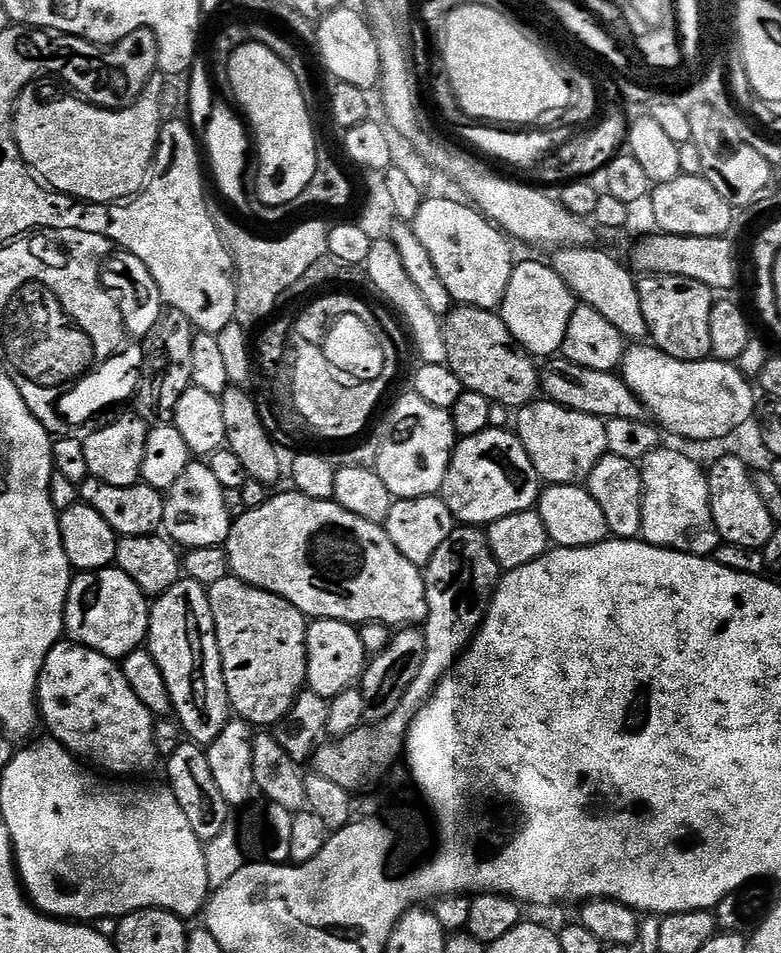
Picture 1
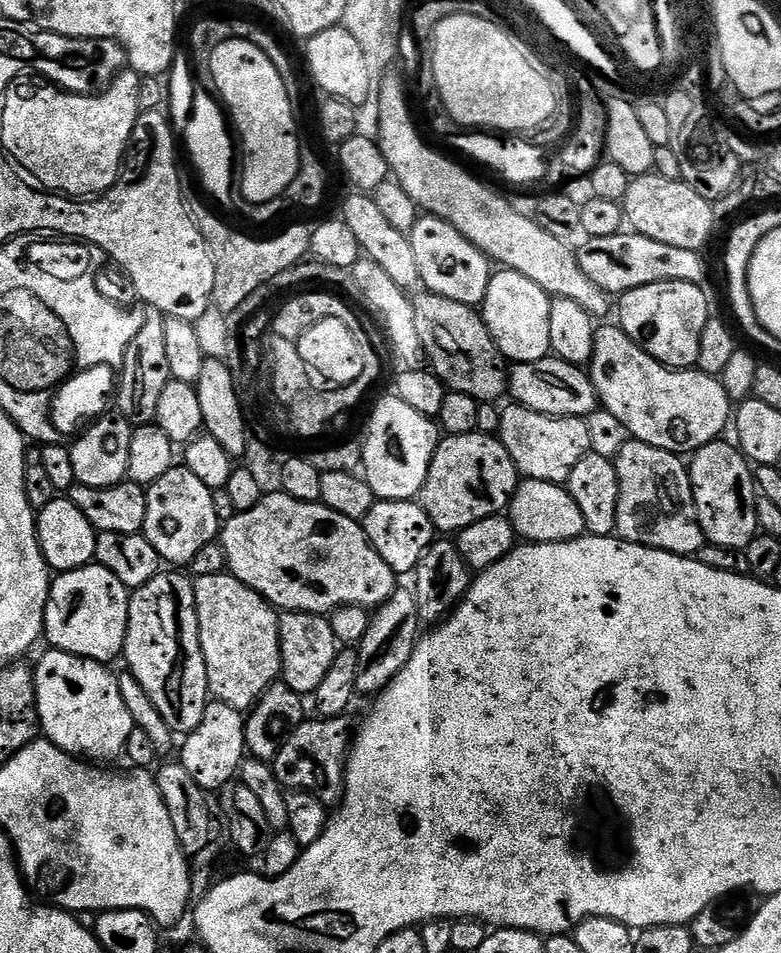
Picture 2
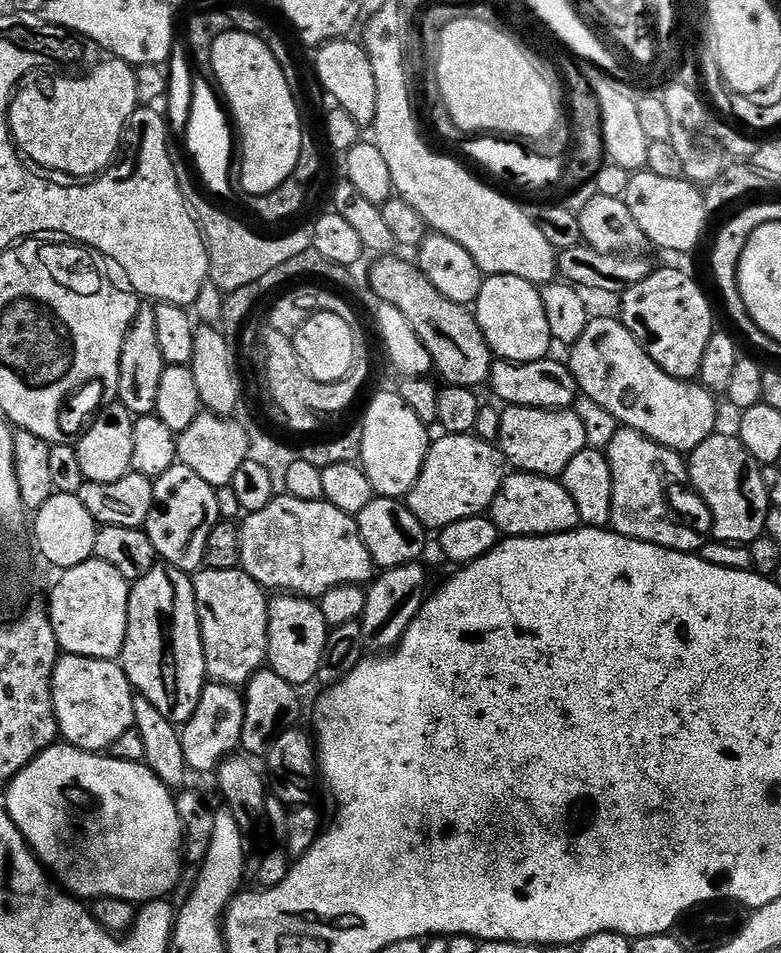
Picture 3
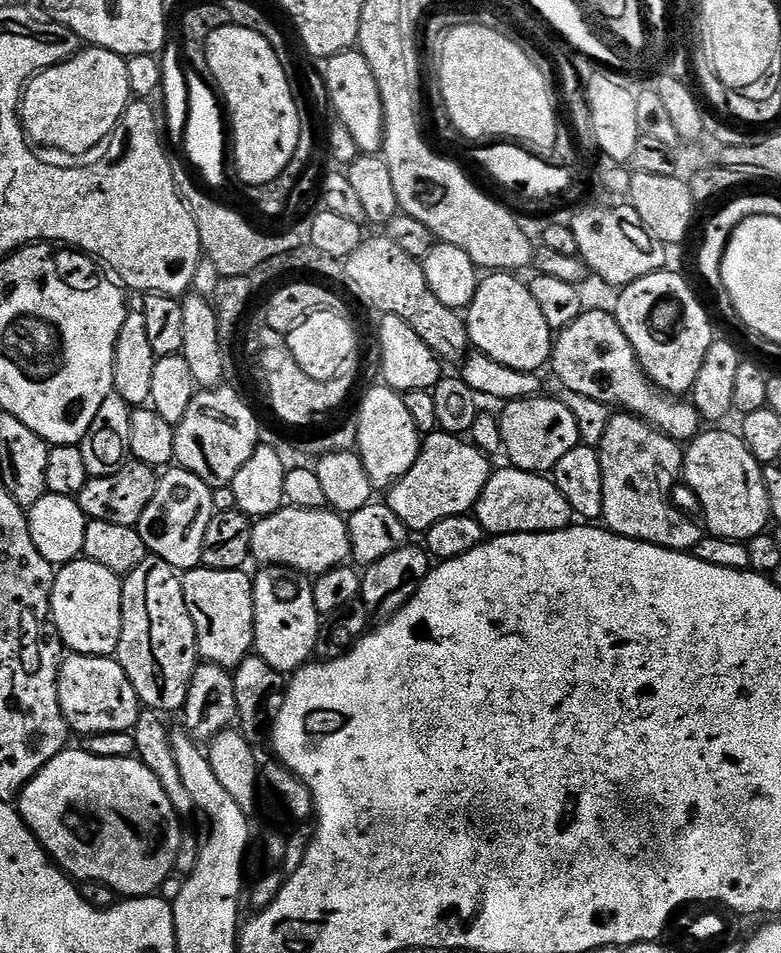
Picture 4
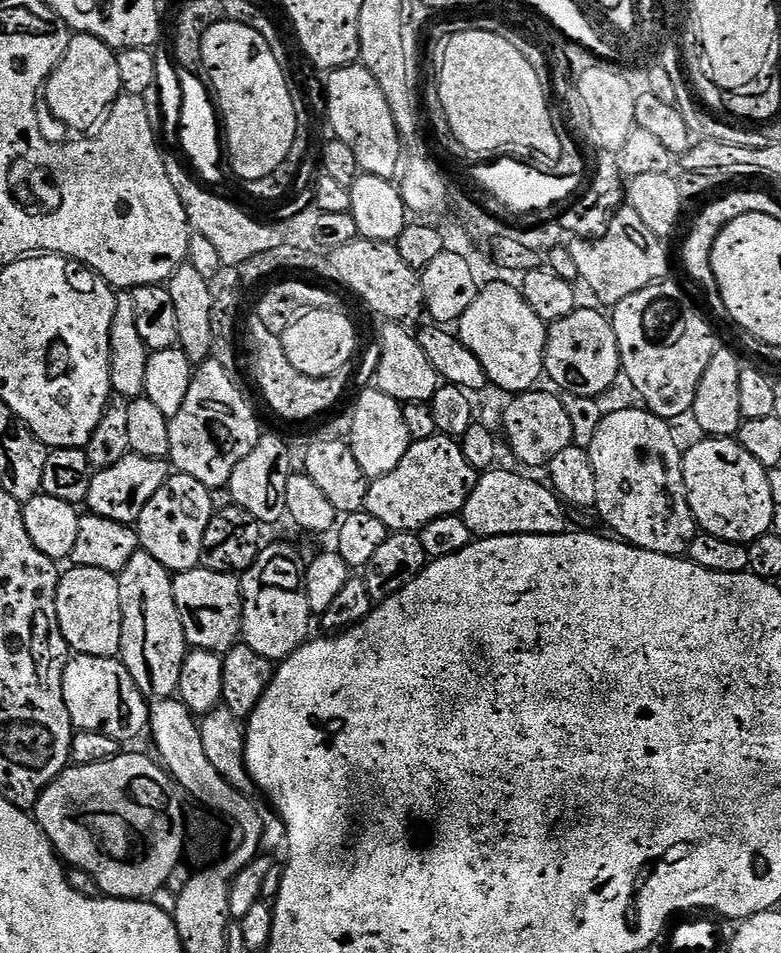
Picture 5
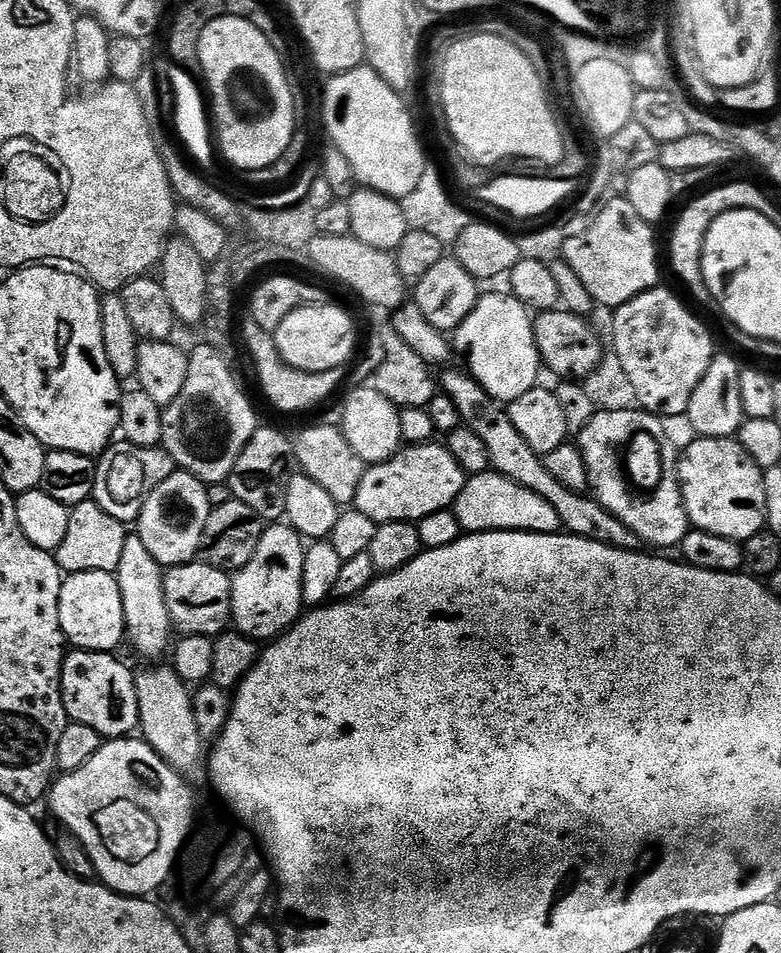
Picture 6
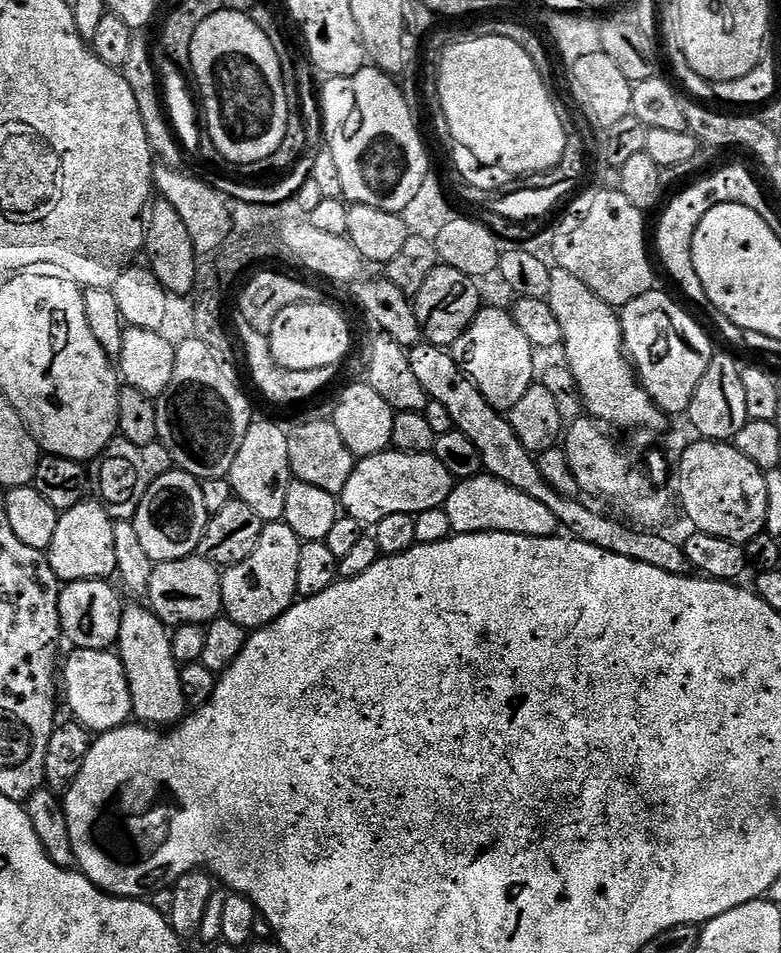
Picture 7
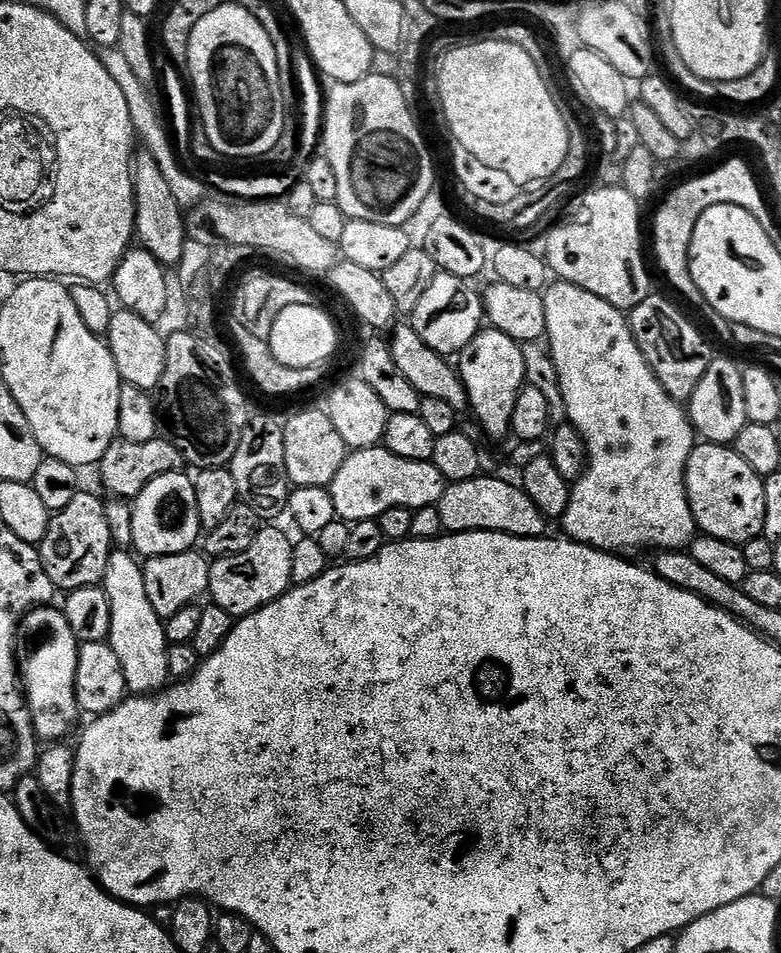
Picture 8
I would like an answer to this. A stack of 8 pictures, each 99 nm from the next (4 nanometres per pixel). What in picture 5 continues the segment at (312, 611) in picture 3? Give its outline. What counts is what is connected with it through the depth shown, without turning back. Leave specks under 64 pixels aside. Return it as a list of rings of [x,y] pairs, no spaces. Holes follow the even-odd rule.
[[[265,543],[261,547],[256,561],[240,576],[240,593],[242,594],[242,626],[240,627],[240,634],[243,643],[248,644],[250,650],[254,650],[257,654],[262,654],[262,658],[279,662],[285,660],[290,654],[294,654],[294,650],[298,650],[309,639],[310,633],[308,631],[312,628],[314,613],[310,610],[310,602],[306,602],[306,560],[305,557],[300,557],[300,552],[294,545]]]

